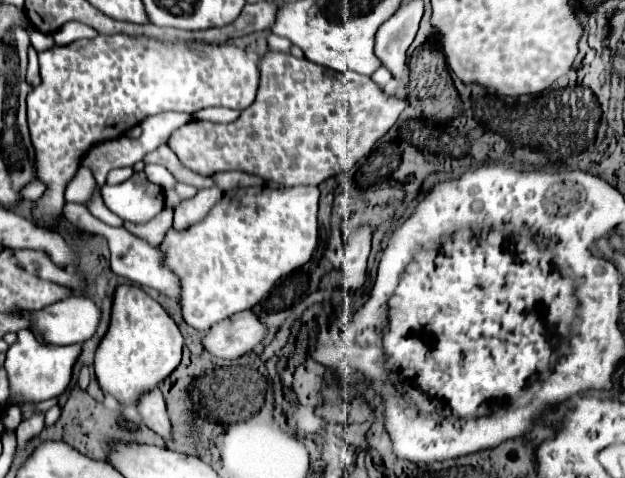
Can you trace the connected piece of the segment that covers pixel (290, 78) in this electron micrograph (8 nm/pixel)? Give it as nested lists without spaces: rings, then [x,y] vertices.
[[[268,50],[258,60],[258,70],[260,84],[256,100],[252,106],[242,110],[234,122],[214,124],[190,120],[168,138],[166,144],[184,166],[202,176],[210,176],[222,170],[242,170],[260,176],[264,182],[276,182],[284,186],[318,186],[326,178],[350,170],[360,158],[364,158],[376,140],[380,140],[392,128],[406,106],[404,100],[388,96],[384,90],[380,90],[380,86],[368,76],[354,72],[340,74],[306,58],[294,58],[288,52]]]

